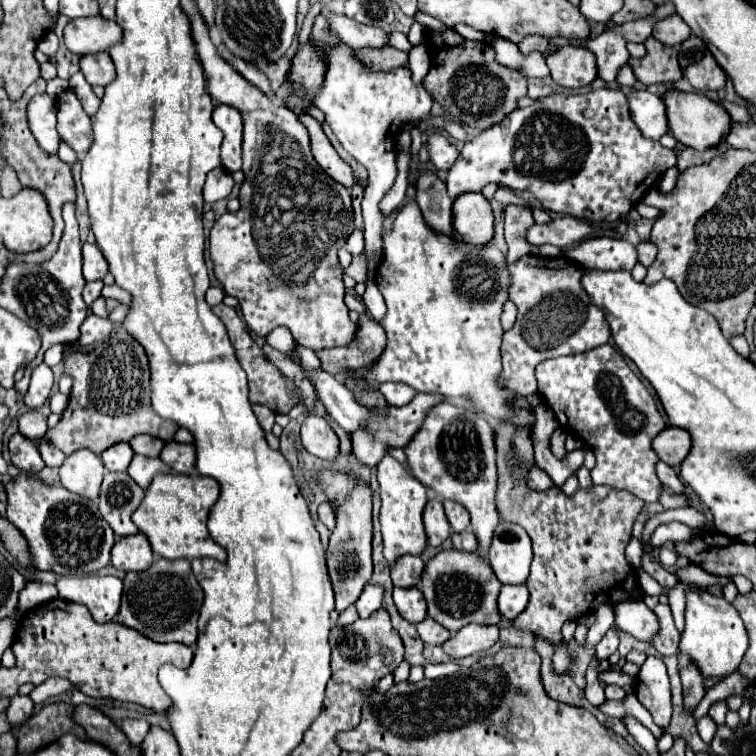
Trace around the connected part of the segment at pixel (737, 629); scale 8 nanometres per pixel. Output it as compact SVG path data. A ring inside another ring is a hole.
M691 585L687 593L687 607L685 607L685 629L679 643L679 653L683 659L695 663L705 679L725 679L733 671L737 671L745 651L747 651L747 631L737 609L719 597L709 595L707 591Z

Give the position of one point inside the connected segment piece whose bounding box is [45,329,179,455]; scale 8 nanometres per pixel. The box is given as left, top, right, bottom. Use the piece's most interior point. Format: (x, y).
(110, 402)

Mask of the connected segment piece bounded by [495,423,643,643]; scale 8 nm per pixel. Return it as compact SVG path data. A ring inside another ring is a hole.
M497 423L495 445L499 471L497 511L503 521L517 523L527 531L535 553L531 575L525 583L531 599L527 609L513 621L513 627L561 643L563 623L591 615L607 603L641 601L637 577L625 559L625 547L643 501L627 491L599 485L591 485L589 489L579 487L573 497L567 497L561 489L533 491L527 485L527 475L535 467L529 425L513 427L513 423ZM619 587L623 587L623 595L607 595Z

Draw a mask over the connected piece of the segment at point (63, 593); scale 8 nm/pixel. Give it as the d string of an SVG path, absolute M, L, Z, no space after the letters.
M59 577L59 597L85 605L97 623L115 619L121 605L123 581L117 577Z

